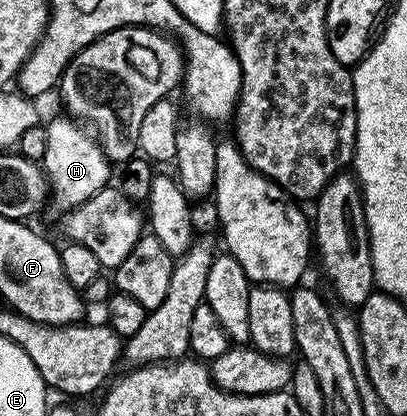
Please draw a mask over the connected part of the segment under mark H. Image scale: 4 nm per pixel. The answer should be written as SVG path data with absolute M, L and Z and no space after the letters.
M67 119L47 125L46 154L42 161L44 175L48 178L51 207L56 207L60 214L67 214L82 202L94 198L94 194L109 187L114 176L113 165L108 155L100 149L95 135L85 131L75 119Z

